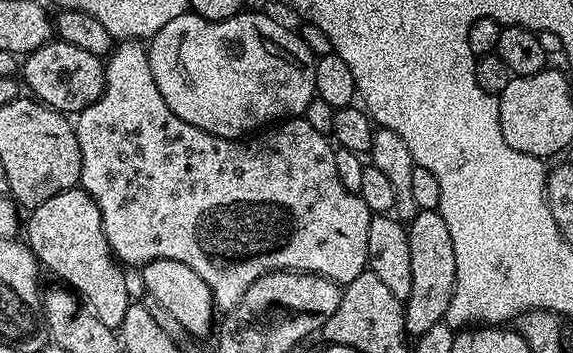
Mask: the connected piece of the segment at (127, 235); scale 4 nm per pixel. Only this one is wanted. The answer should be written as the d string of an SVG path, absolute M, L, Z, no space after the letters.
M125 40L114 45L108 55L105 62L103 92L99 96L99 100L95 100L76 115L75 129L81 153L79 186L97 202L103 220L103 232L107 236L110 248L115 252L121 252L121 250L133 250L136 246L150 246L154 250L152 253L157 256L214 254L217 257L215 302L218 307L236 307L237 303L241 301L241 297L249 291L249 286L253 282L258 282L263 274L304 272L318 274L320 278L330 278L335 283L344 284L355 280L355 276L366 273L369 265L367 228L369 227L371 211L367 208L367 204L363 204L360 194L343 188L343 184L339 180L339 168L335 168L334 143L326 135L315 132L315 128L311 128L311 124L307 124L304 116L282 121L280 124L261 132L266 132L266 134L258 133L256 136L249 136L244 140L220 138L214 134L203 132L199 128L195 128L195 124L187 124L187 120L179 120L179 116L175 116L175 112L171 112L171 108L167 108L167 100L163 100L163 95L159 93L159 88L155 84L155 76L151 76L148 49L140 41Z

